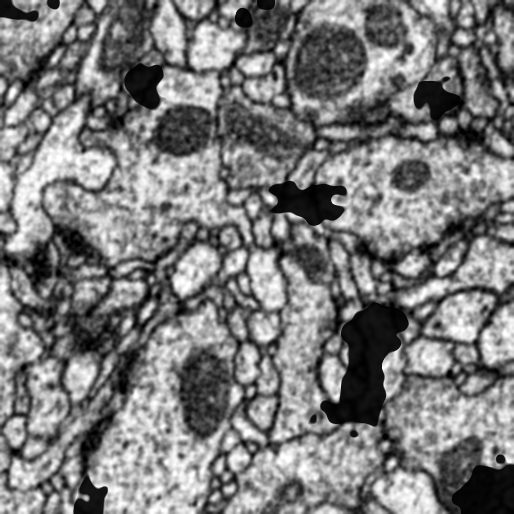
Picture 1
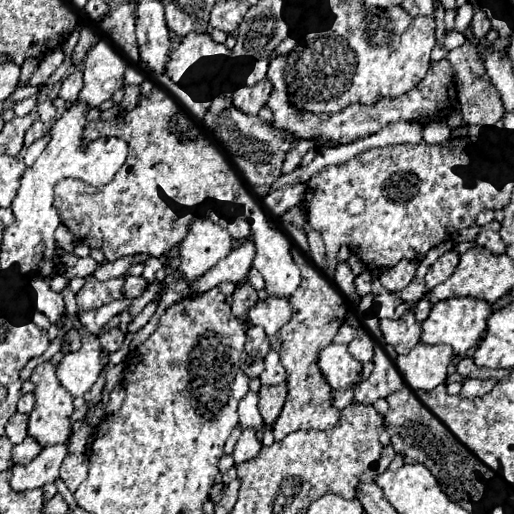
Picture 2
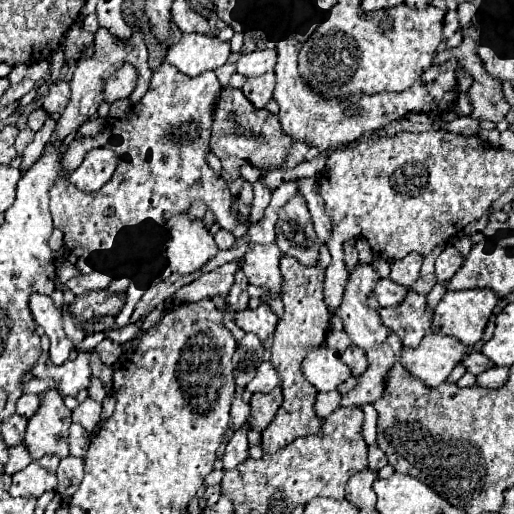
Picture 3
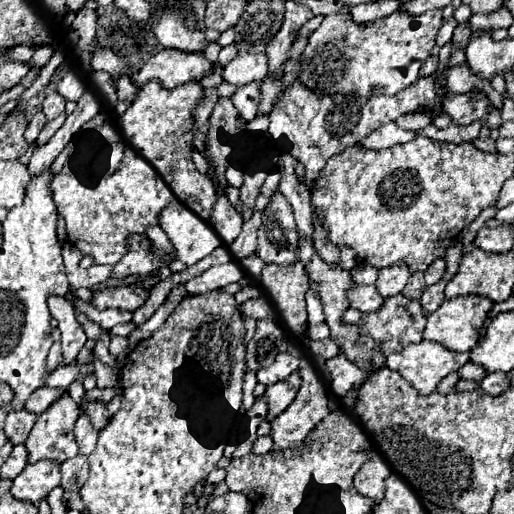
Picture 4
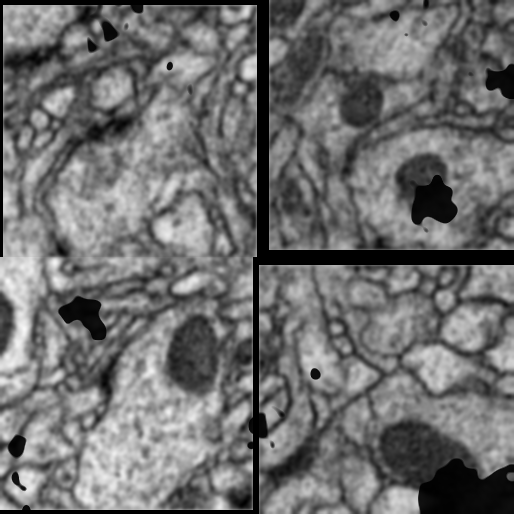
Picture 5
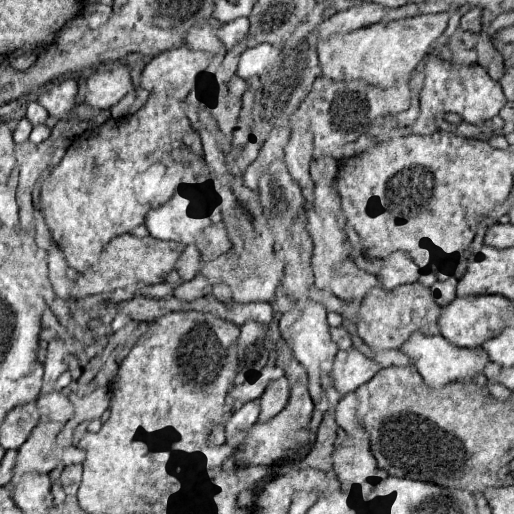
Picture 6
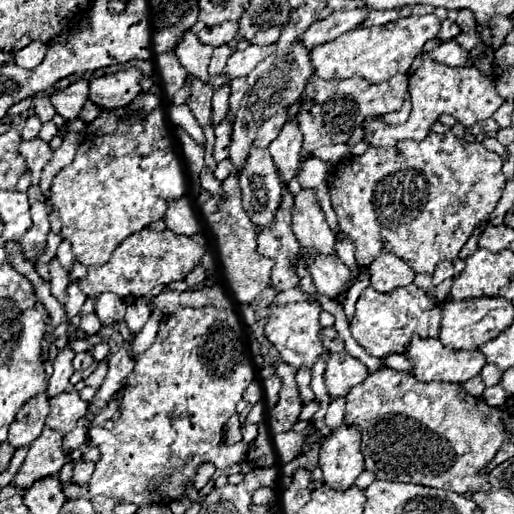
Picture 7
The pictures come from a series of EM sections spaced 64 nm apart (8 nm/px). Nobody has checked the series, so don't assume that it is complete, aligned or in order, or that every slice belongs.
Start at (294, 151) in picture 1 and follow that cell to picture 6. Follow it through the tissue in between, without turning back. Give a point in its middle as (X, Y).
(225, 109)

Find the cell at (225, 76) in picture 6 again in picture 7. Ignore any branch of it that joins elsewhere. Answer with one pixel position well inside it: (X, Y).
(223, 54)

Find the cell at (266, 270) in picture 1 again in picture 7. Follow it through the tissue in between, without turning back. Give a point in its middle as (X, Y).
(117, 185)

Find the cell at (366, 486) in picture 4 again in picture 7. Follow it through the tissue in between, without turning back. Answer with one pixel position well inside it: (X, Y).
(341, 462)

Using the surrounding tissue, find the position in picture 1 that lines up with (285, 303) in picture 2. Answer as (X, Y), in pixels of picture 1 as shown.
(276, 312)

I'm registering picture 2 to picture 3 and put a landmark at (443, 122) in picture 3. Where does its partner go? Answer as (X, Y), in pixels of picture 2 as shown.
(437, 129)

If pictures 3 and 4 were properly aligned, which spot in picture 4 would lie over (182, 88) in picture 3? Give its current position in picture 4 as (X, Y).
(169, 98)

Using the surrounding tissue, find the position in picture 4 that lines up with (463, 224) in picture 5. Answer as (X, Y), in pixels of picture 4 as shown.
(443, 239)

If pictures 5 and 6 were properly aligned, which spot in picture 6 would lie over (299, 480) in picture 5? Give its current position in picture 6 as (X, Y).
(297, 472)

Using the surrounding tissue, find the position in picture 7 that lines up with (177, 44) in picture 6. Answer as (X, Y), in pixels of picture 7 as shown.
(163, 47)

